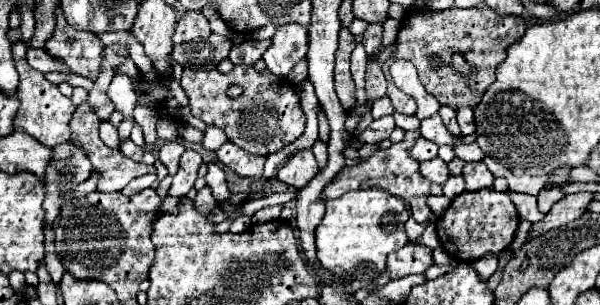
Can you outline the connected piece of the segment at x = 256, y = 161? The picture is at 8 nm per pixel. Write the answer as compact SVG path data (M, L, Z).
M226 142L220 146L220 150L216 150L216 162L218 160L242 178L258 178L262 176L266 156L252 156L248 152L242 152L238 146Z

